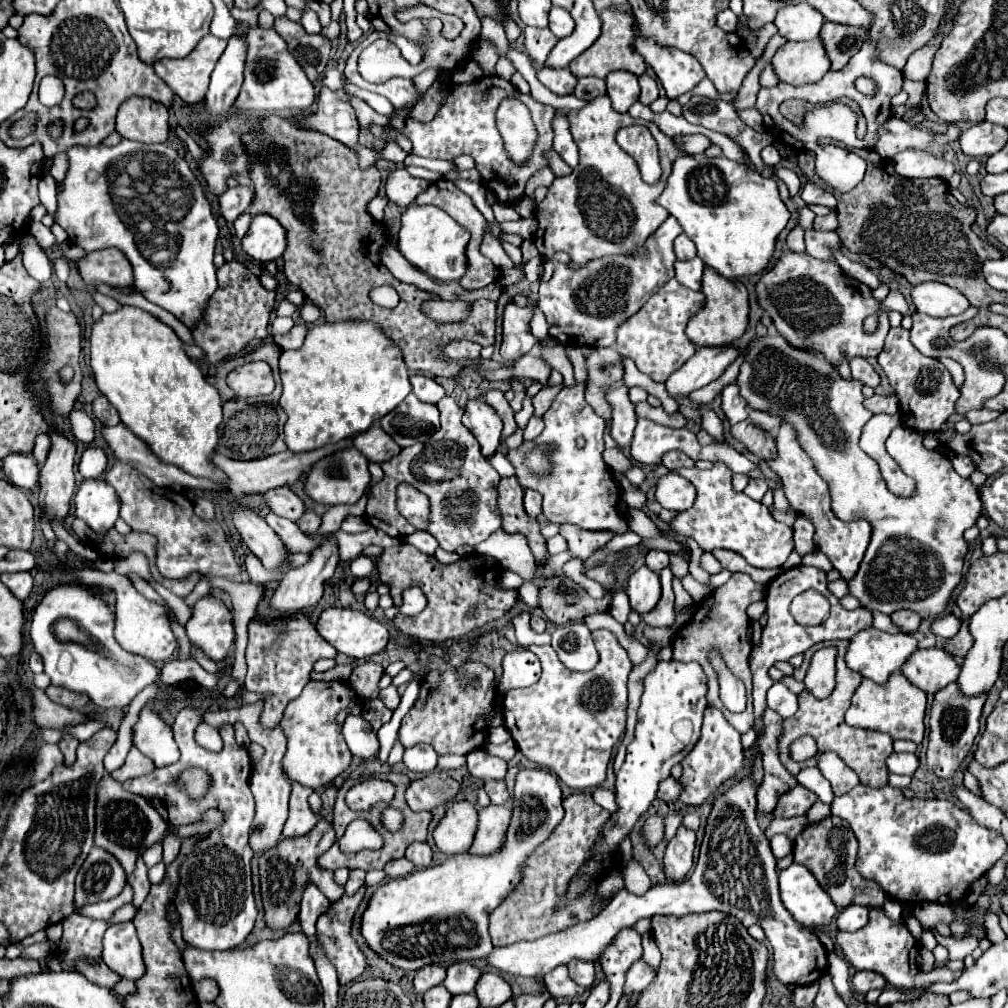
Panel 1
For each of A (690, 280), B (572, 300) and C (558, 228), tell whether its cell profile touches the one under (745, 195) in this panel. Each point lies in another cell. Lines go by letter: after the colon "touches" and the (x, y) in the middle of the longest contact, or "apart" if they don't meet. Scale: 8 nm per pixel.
A: touches (702, 260)
B: touches (678, 222)
C: touches (665, 186)

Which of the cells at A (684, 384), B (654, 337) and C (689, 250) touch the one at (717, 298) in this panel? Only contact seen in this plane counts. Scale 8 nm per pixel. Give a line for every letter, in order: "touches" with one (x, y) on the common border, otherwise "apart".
A: touches (715, 346)
B: touches (692, 317)
C: apart

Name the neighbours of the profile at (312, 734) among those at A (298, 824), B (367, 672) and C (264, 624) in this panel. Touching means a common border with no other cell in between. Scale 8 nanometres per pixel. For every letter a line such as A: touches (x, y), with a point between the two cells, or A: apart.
A: touches (302, 785)
B: touches (353, 689)
C: touches (290, 701)

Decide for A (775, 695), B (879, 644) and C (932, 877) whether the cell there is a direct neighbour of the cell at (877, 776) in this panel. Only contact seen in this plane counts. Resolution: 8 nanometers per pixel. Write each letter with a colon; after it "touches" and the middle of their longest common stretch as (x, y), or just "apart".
A: touches (796, 709)
B: touches (848, 665)
C: touches (873, 787)

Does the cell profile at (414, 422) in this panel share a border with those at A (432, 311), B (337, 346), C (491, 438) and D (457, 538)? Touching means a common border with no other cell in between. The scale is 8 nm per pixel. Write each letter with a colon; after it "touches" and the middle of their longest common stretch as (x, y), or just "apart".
A: apart
B: touches (395, 407)
C: apart
D: touches (433, 434)

